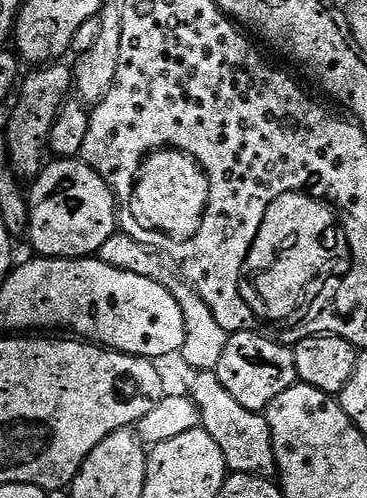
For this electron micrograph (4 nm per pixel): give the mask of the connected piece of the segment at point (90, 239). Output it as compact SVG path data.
M55 159L44 164L39 176L29 185L29 234L34 251L41 257L94 258L106 241L117 232L115 205L117 198L110 187L81 159Z

